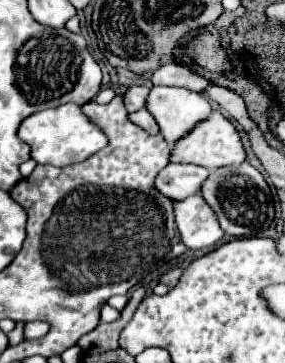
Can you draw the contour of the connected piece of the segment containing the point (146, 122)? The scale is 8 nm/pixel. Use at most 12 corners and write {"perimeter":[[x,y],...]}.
{"perimeter":[[141,108],[139,112],[131,112],[129,120],[141,126],[149,134],[157,134],[155,118],[149,110]]}

